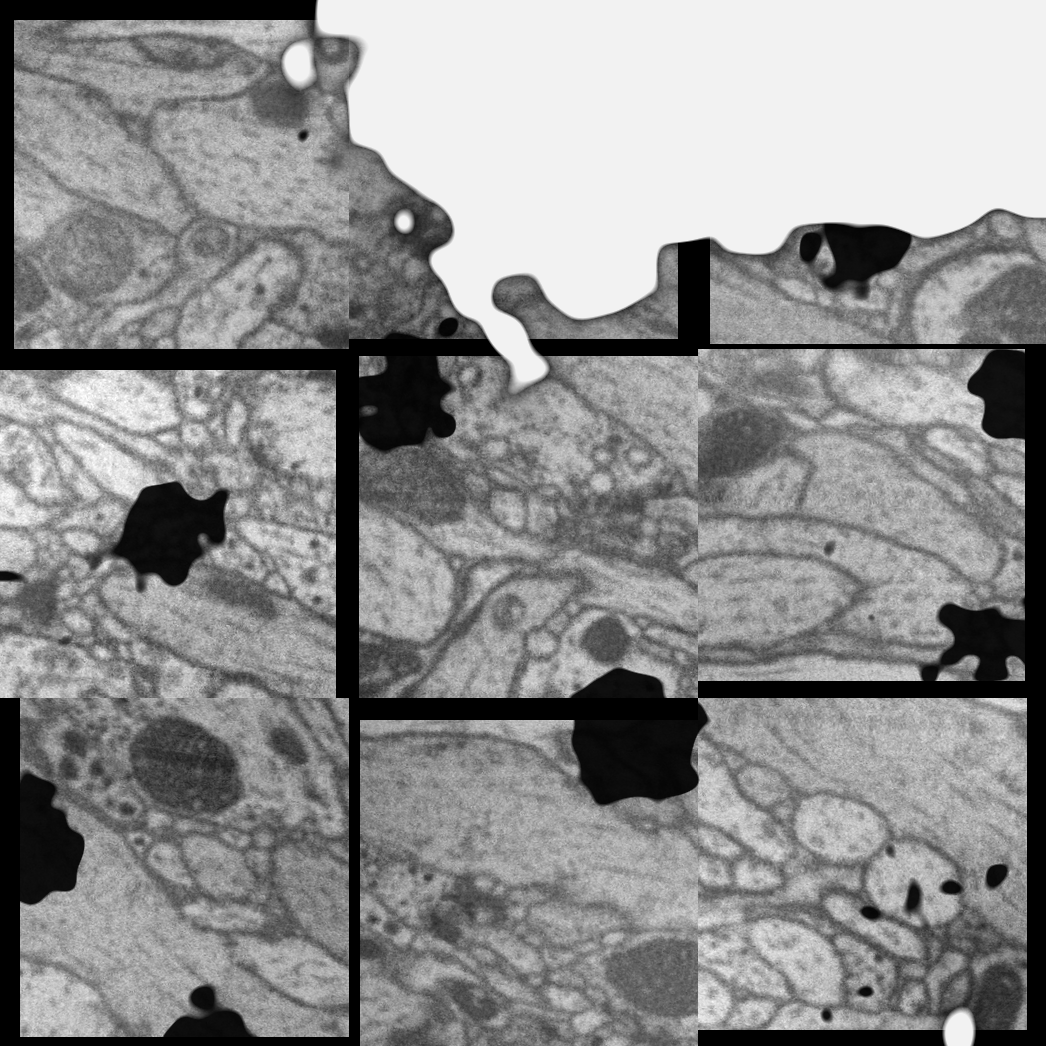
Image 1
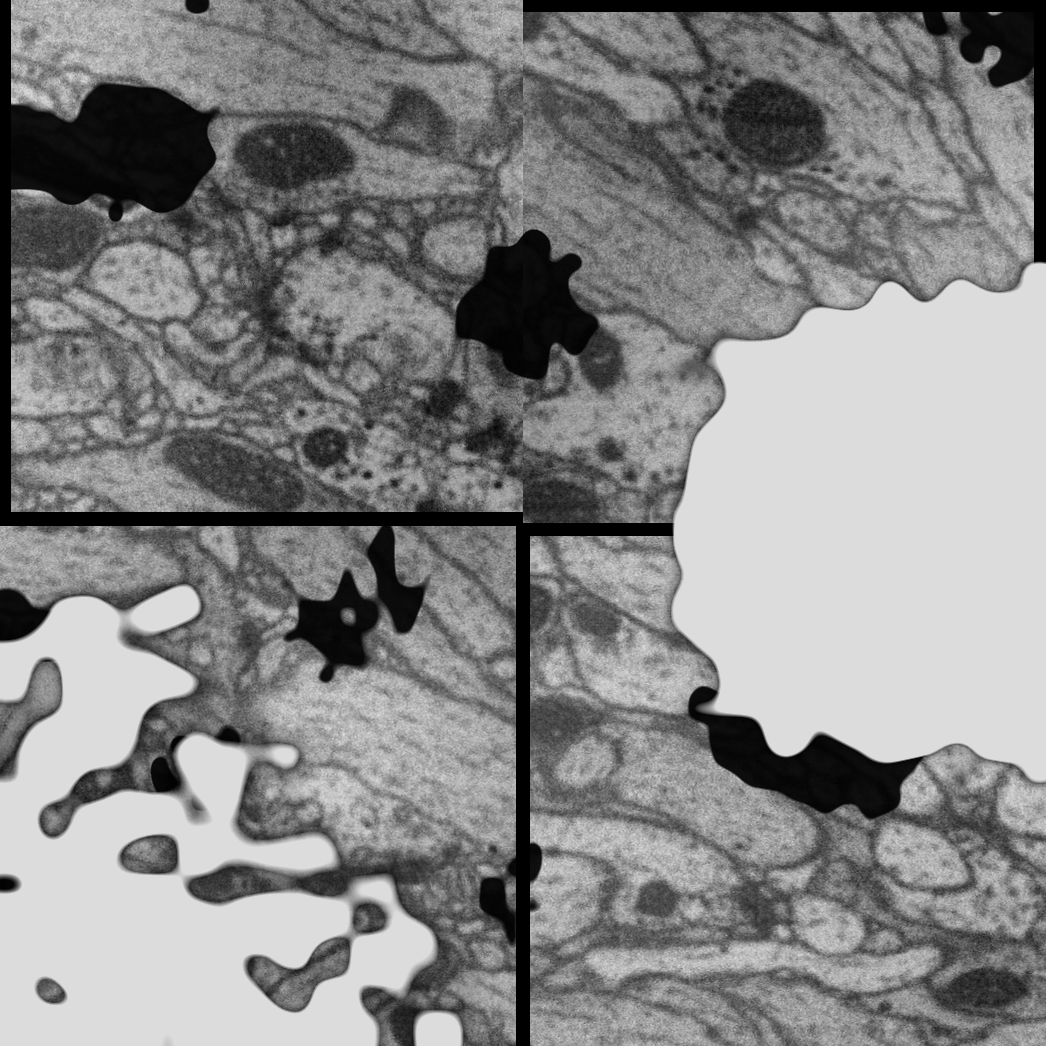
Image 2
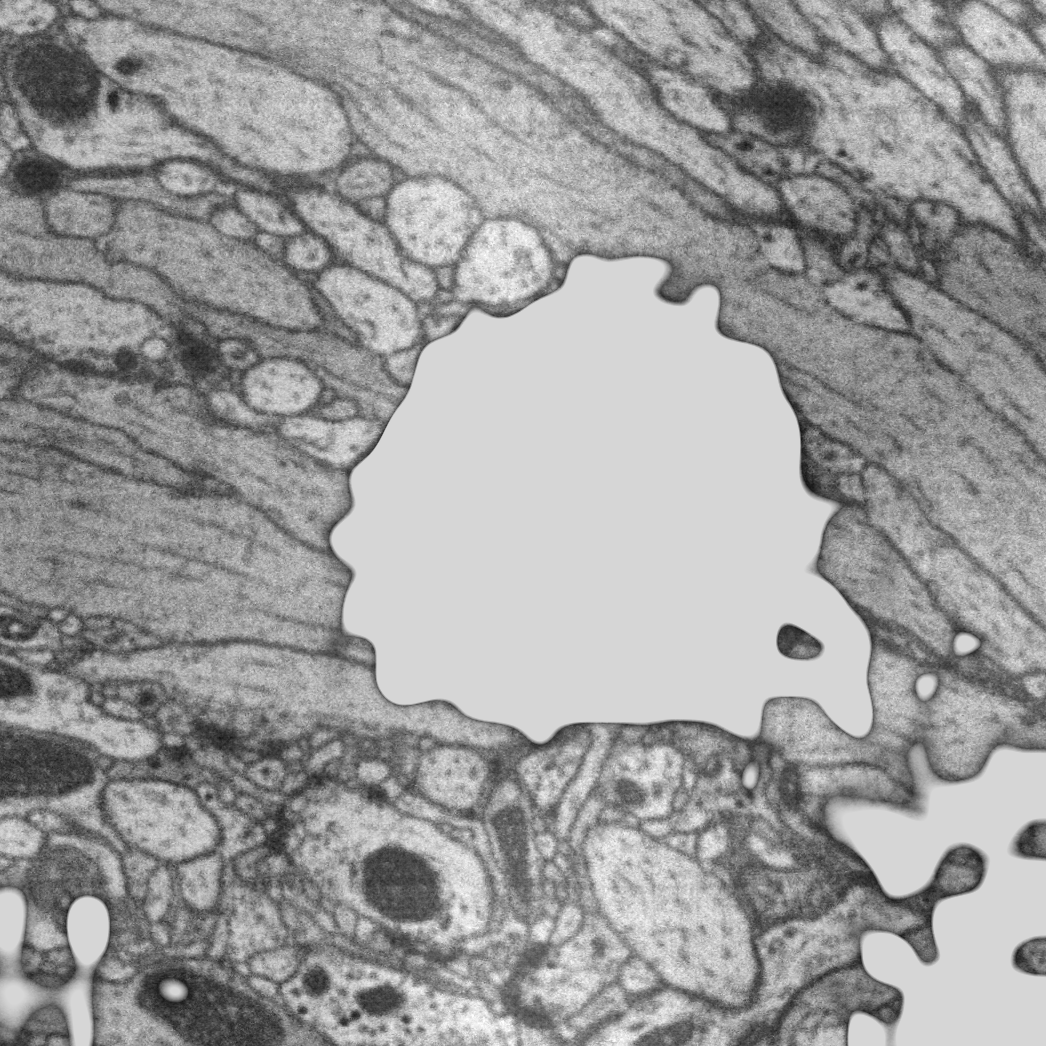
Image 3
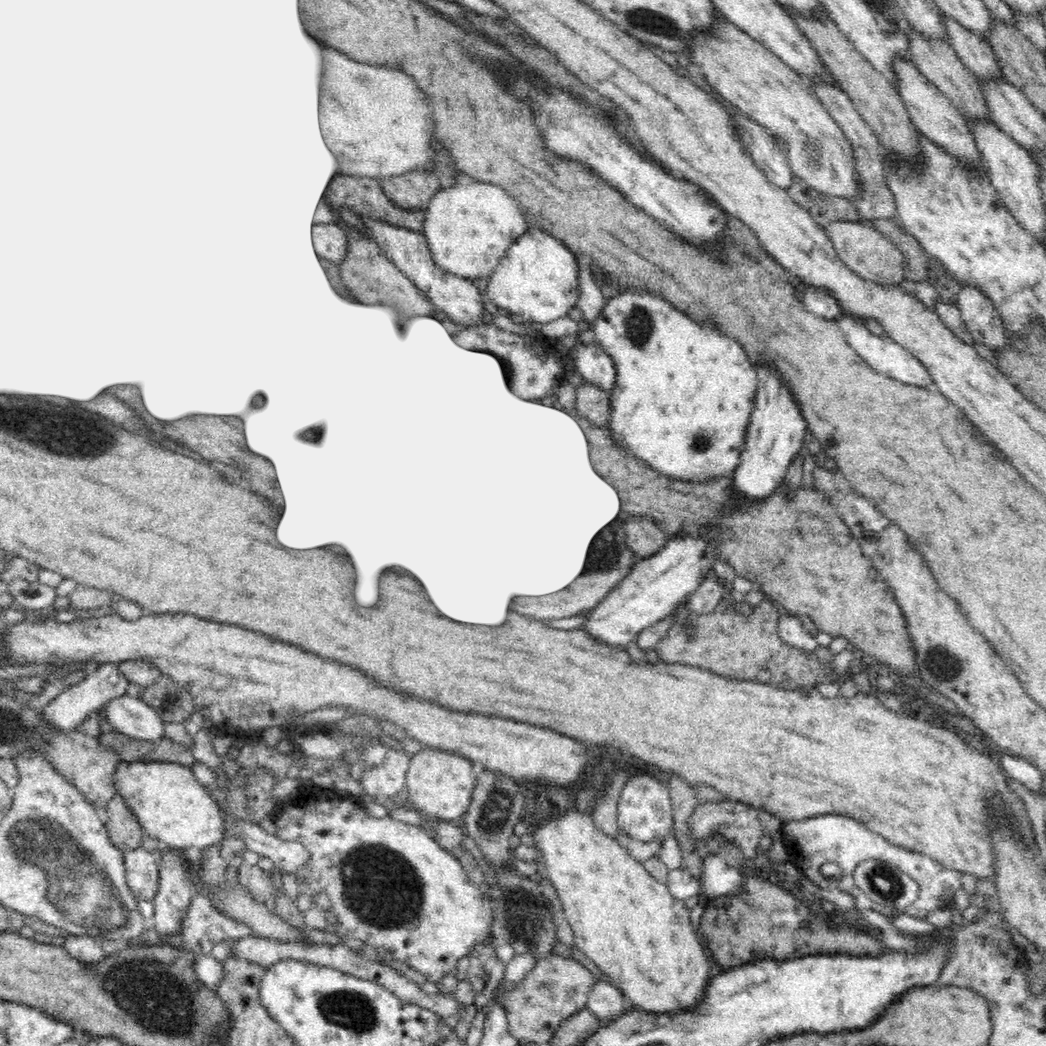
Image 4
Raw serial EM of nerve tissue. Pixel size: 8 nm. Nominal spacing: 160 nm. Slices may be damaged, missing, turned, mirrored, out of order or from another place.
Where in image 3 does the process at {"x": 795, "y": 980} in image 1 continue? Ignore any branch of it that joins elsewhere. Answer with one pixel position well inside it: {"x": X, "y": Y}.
{"x": 387, "y": 320}

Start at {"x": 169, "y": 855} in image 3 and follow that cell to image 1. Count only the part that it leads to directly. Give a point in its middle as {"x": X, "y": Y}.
{"x": 119, "y": 392}

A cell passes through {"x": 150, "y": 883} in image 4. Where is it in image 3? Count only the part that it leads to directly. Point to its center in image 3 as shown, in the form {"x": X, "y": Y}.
{"x": 157, "y": 904}

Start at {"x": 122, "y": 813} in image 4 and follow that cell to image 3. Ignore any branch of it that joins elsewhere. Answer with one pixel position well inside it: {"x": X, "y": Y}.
{"x": 138, "y": 866}

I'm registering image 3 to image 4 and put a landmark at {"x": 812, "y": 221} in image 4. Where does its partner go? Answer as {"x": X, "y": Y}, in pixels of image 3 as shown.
{"x": 765, "y": 175}

